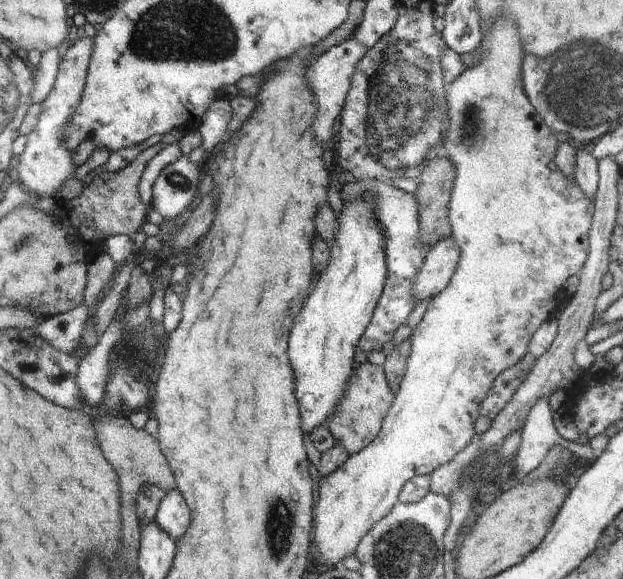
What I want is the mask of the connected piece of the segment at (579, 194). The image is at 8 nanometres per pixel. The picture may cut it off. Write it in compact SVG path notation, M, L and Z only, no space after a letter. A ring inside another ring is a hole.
M503 16L499 22L495 22L495 26L489 28L489 32L481 40L481 44L482 50L477 57L477 64L472 68L465 69L465 72L459 78L455 78L445 88L446 100L449 104L449 130L444 135L444 146L440 149L440 155L447 156L455 166L454 186L450 192L448 216L453 240L461 250L461 258L459 258L459 264L457 264L455 274L451 277L449 284L439 294L436 294L433 300L430 300L421 321L415 329L412 329L412 334L409 337L410 353L407 359L407 370L397 394L394 395L391 408L384 416L379 434L363 450L349 455L349 458L337 470L320 478L319 500L317 500L317 506L314 506L315 532L313 532L313 546L324 555L324 558L333 563L341 563L346 556L355 554L355 549L361 542L361 538L381 518L385 518L391 512L395 503L398 502L398 494L405 482L409 482L411 478L417 475L430 474L438 466L453 460L455 454L471 442L471 438L475 435L473 426L475 426L475 420L480 415L479 404L487 396L493 380L497 378L498 374L517 364L528 353L528 344L533 333L552 316L552 313L558 312L566 304L569 299L566 289L567 280L573 274L578 275L588 257L589 230L591 230L592 218L595 214L595 202L589 200L583 194L583 190L579 188L574 180L569 180L559 170L550 170L547 165L553 160L553 156L557 152L559 140L555 138L555 133L545 126L543 118L537 114L537 110L524 92L522 76L522 60L524 58L521 56L523 50L519 46L519 32L515 30L515 24L507 22L507 16Z

